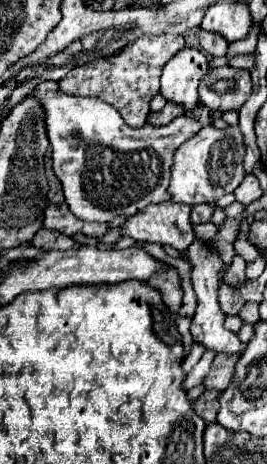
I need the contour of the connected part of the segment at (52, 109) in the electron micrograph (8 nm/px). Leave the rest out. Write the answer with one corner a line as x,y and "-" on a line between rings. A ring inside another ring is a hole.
53,81
39,83
39,87
35,89
35,97
43,101
45,115
47,115
47,135
53,149
53,171
63,183
63,193
69,209
79,219
105,223
105,221
113,221
117,215
135,215
151,203
159,203
167,199
171,201
171,195
167,193
167,185
169,185
169,173
171,173
171,161
175,149
201,129
199,121
181,115
163,127
145,123
143,127
133,129
123,121
123,117
119,117
115,107
107,105
97,97
65,95
59,91
59,87

